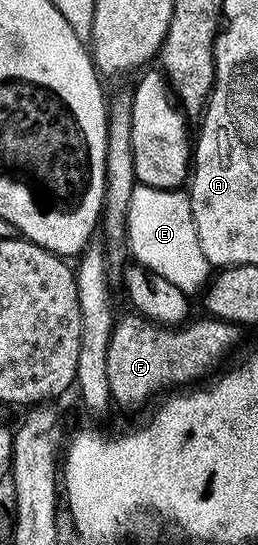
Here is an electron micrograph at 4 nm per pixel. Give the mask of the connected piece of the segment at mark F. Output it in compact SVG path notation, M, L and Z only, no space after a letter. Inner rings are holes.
M128 311L121 321L119 318L112 326L110 347L106 351L106 379L110 379L113 402L124 409L136 409L139 405L146 404L155 393L163 394L173 387L192 387L211 378L221 368L219 365L231 355L232 348L239 343L242 329L231 321L219 321L218 318L207 315L201 318L201 321L192 319L175 327L159 325L149 317L141 317L135 311Z

